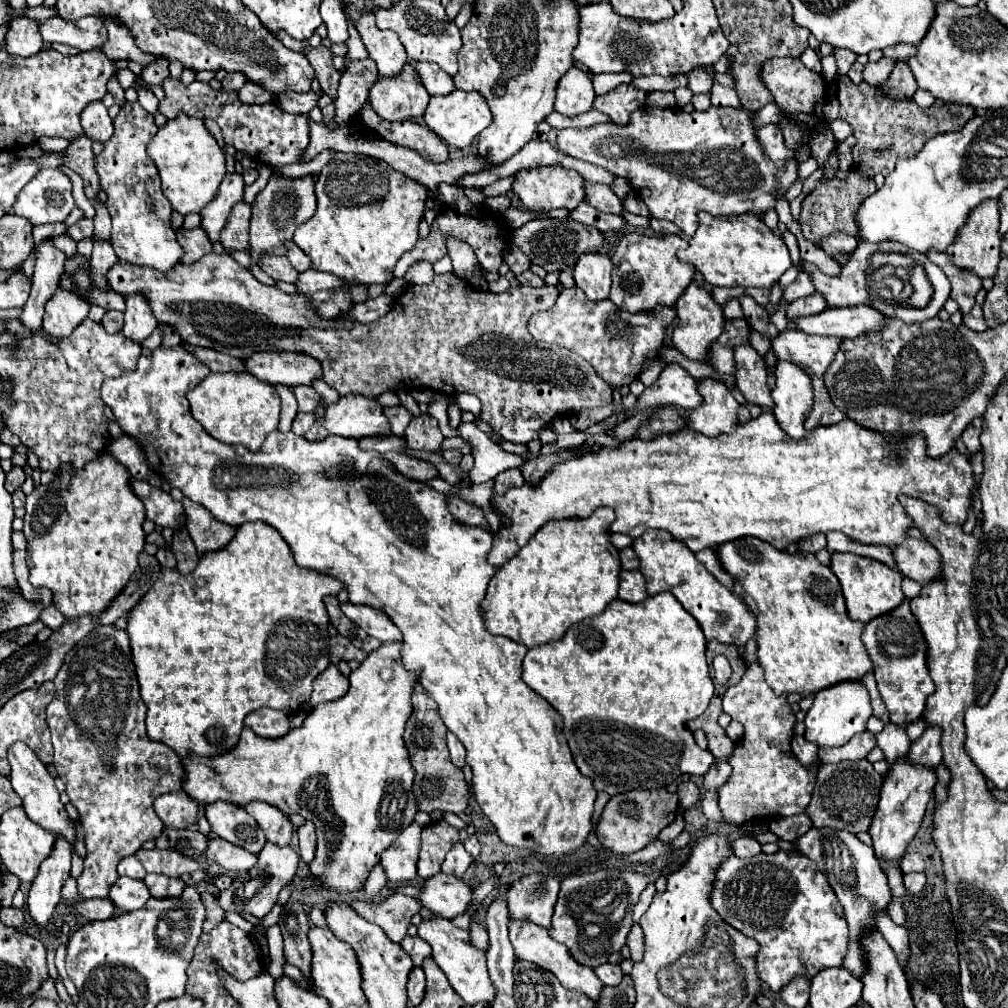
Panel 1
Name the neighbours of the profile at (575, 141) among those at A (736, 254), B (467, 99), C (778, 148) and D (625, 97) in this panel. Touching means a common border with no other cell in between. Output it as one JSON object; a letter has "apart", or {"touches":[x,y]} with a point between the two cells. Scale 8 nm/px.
{"A":{"touches":[716,215]},"B":"apart","C":{"touches":[769,157]},"D":{"touches":[629,119]}}

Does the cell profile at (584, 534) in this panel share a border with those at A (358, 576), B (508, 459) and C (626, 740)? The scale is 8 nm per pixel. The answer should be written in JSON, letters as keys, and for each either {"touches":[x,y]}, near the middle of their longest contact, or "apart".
{"A":{"touches":[484,618]},"B":"apart","C":{"touches":[572,624]}}

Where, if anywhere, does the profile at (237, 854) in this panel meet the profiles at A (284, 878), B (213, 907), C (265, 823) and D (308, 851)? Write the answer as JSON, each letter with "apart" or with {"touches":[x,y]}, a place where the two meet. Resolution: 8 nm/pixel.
{"A":{"touches":[248,869]},"B":"apart","C":"apart","D":"apart"}

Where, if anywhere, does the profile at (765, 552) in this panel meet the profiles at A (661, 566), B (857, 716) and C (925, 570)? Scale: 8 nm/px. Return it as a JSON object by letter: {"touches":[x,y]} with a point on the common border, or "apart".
{"A":{"touches":[753,615]},"B":{"touches":[836,684]},"C":"apart"}

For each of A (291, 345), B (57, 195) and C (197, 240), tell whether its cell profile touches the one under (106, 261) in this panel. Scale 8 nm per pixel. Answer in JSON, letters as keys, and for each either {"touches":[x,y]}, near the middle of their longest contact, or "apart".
{"A":{"touches":[107,273]},"B":"apart","C":"apart"}

